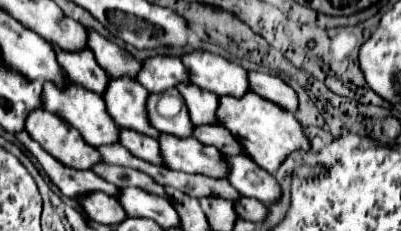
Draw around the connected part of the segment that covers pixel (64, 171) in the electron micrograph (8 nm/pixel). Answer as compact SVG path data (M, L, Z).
M27 132L17 134L17 138L39 160L39 164L43 166L43 170L47 172L47 176L51 178L51 182L65 196L79 198L79 196L85 196L85 192L105 192L107 196L115 196L117 198L117 192L121 192L119 188L115 188L113 184L109 184L107 180L103 180L95 172L73 170L73 168L63 166L59 160L53 160L53 156L49 156Z

